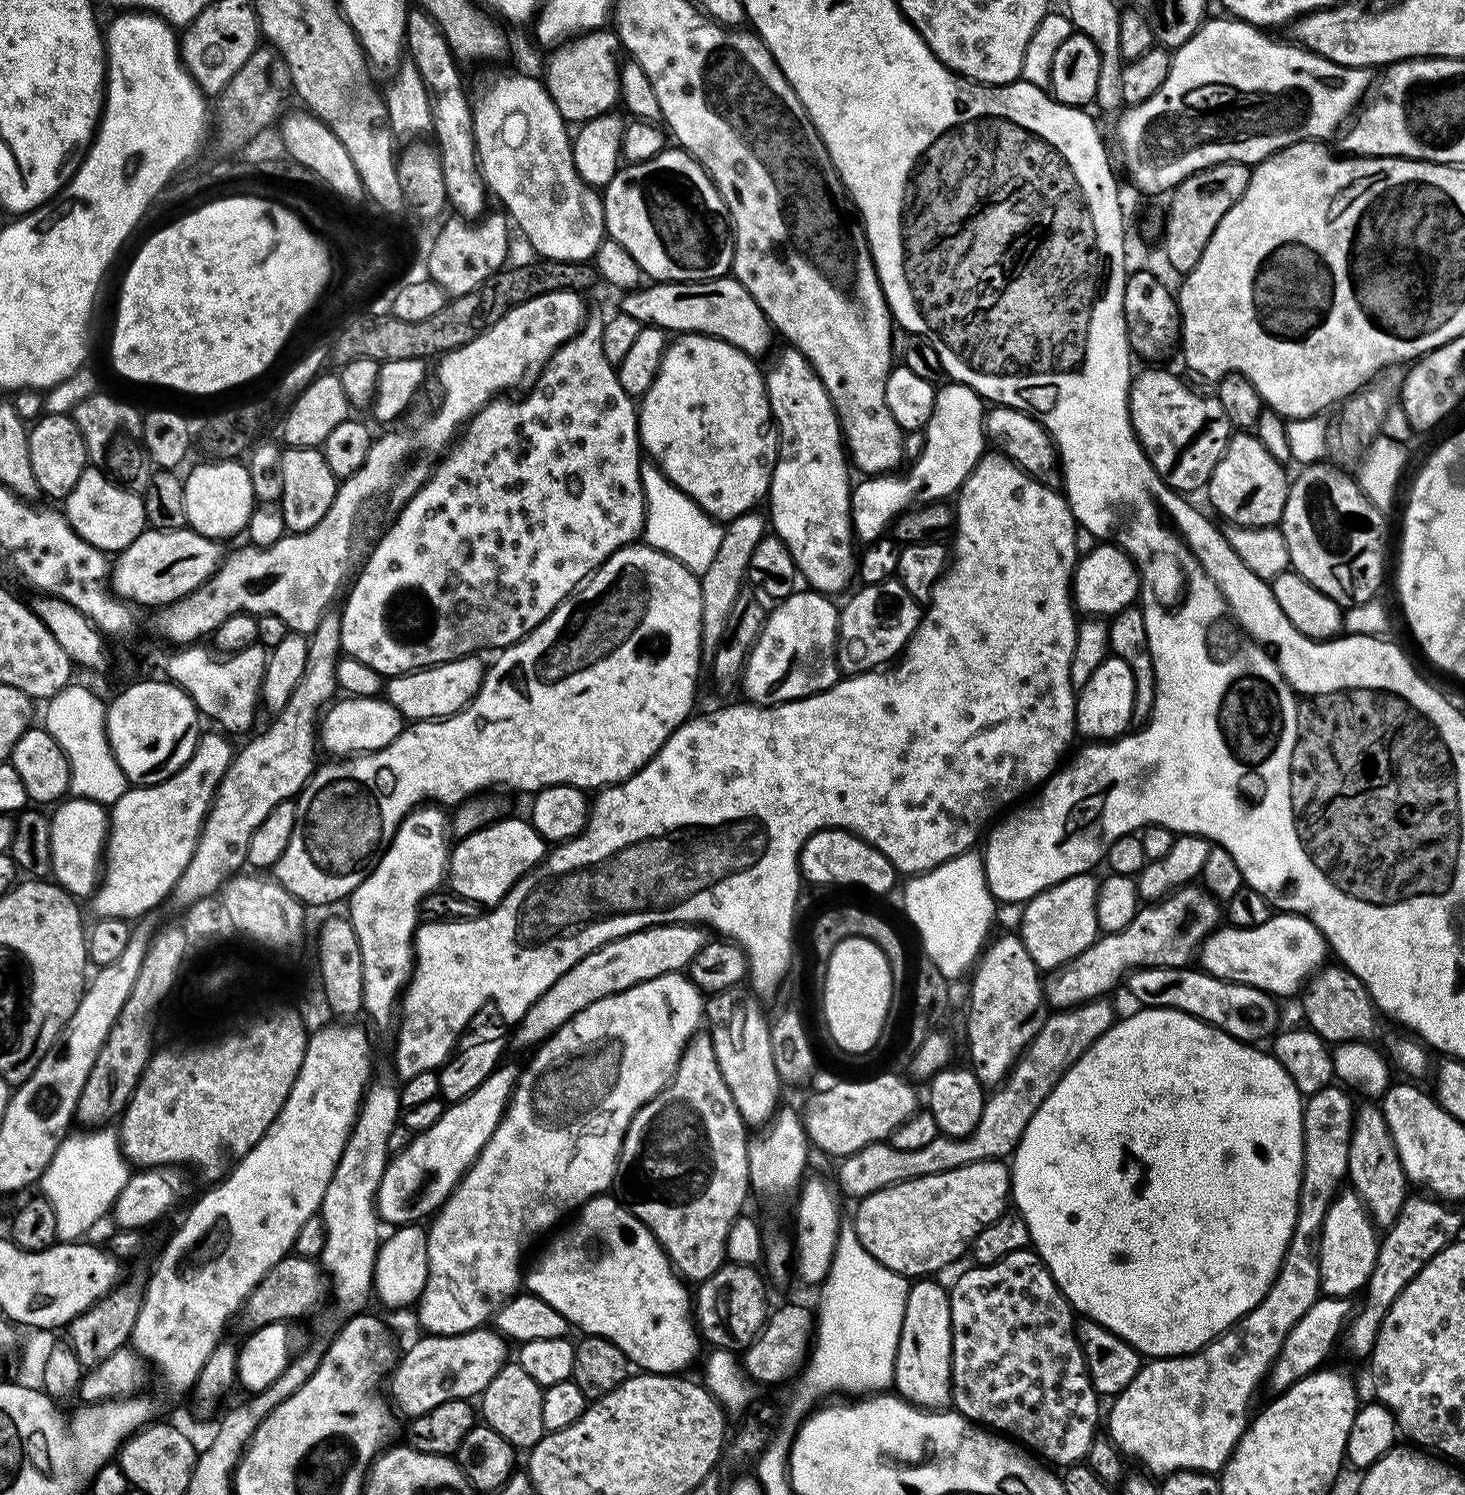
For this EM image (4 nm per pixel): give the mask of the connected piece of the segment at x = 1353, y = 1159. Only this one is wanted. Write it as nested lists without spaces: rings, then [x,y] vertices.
[[[1368,1102],[1361,1112],[1359,1109],[1355,1113],[1347,1179],[1352,1180],[1351,1187],[1363,1200],[1373,1225],[1380,1230],[1391,1228],[1410,1195],[1410,1181],[1402,1170],[1402,1162],[1398,1158],[1398,1150],[1394,1146],[1384,1113],[1375,1103]]]

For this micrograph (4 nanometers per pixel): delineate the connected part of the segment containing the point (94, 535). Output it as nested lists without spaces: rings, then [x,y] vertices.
[[[96,466],[84,469],[82,478],[74,482],[68,495],[63,497],[62,504],[63,514],[73,530],[90,542],[90,546],[105,554],[119,554],[146,528],[143,499]]]

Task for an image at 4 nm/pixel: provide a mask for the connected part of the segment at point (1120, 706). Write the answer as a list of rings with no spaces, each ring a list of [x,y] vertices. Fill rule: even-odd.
[[[1109,655],[1097,668],[1094,670],[1094,674],[1090,674],[1090,678],[1086,678],[1086,682],[1079,685],[1078,695],[1076,697],[1076,731],[1082,737],[1085,736],[1085,741],[1088,742],[1107,742],[1110,740],[1119,740],[1121,736],[1125,735],[1133,727],[1132,711],[1134,710],[1134,674],[1130,674],[1130,666],[1126,666],[1126,662],[1122,662],[1122,658]]]

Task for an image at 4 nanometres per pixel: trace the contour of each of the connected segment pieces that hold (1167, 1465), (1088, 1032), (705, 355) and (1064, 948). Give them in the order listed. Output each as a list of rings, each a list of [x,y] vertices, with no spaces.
[[[1300,1226],[1293,1232],[1292,1243],[1284,1253],[1284,1262],[1262,1302],[1258,1302],[1258,1306],[1250,1309],[1232,1327],[1214,1337],[1205,1348],[1186,1356],[1149,1359],[1138,1370],[1134,1382],[1130,1382],[1130,1386],[1126,1386],[1126,1390],[1122,1390],[1111,1401],[1112,1409],[1106,1412],[1106,1434],[1125,1457],[1133,1456],[1145,1468],[1143,1471],[1153,1477],[1163,1478],[1173,1472],[1219,1473],[1248,1429],[1250,1413],[1253,1411],[1252,1399],[1260,1383],[1269,1379],[1276,1357],[1282,1350],[1282,1342],[1286,1342],[1286,1334],[1294,1330],[1294,1322],[1298,1322],[1298,1318],[1302,1318],[1302,1314],[1306,1314],[1306,1310],[1310,1310],[1310,1306],[1314,1306],[1321,1295],[1314,1244],[1308,1241],[1304,1226]]]
[[[1097,998],[1067,1010],[1057,1011],[1056,1016],[1039,1025],[1036,1036],[1028,1051],[1017,1061],[1003,1086],[987,1097],[984,1105],[984,1117],[971,1136],[948,1142],[944,1152],[952,1159],[953,1165],[973,1164],[975,1160],[989,1158],[1008,1158],[1016,1151],[1020,1135],[1026,1130],[1030,1118],[1036,1113],[1036,1107],[1060,1081],[1061,1076],[1075,1064],[1082,1053],[1088,1051],[1114,1023],[1109,1001]]]
[[[680,334],[664,349],[664,356],[657,366],[656,377],[652,385],[644,391],[638,404],[638,427],[640,430],[640,446],[645,453],[652,455],[651,463],[663,472],[664,477],[682,494],[697,504],[705,515],[717,522],[729,522],[745,512],[751,512],[756,503],[763,501],[768,494],[768,483],[772,477],[772,467],[776,464],[777,433],[774,431],[774,417],[768,405],[768,393],[764,391],[765,377],[755,359],[742,350],[730,346],[717,336],[697,336],[695,334]]]
[[[1089,873],[1074,875],[1070,879],[1058,882],[1056,887],[1039,892],[1037,896],[1023,905],[1024,917],[1020,920],[1018,935],[1024,941],[1026,950],[1030,950],[1030,958],[1034,958],[1036,967],[1041,970],[1055,970],[1068,960],[1073,960],[1082,950],[1093,944],[1098,935],[1096,923],[1096,890],[1097,879]]]

